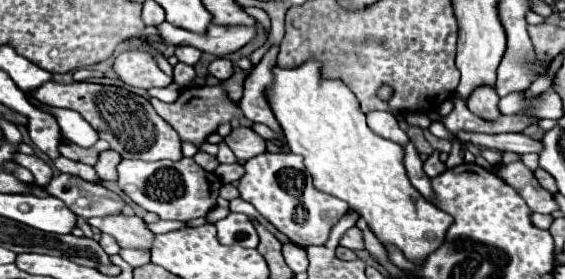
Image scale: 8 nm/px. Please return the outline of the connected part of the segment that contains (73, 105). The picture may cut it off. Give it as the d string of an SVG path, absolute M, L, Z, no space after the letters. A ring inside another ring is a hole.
M48 81L48 83L40 85L38 89L30 91L28 97L36 99L42 105L72 109L72 111L80 113L82 119L92 125L92 129L98 133L98 137L108 141L110 149L118 151L122 155L122 159L142 159L142 161L160 161L160 159L178 161L178 159L182 159L178 133L166 121L160 121L160 117L156 115L156 111L152 109L152 105L146 97L134 95L120 87L108 87L108 85L96 85L96 83L64 85L64 83L56 83L56 81Z

